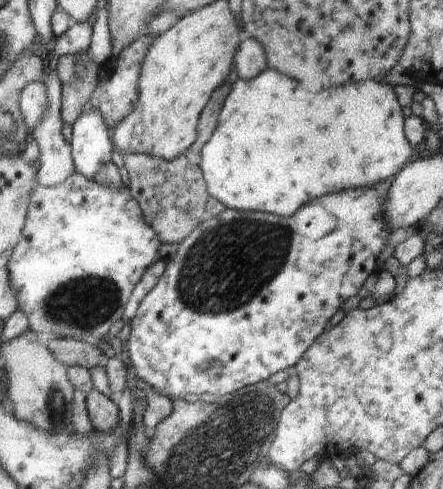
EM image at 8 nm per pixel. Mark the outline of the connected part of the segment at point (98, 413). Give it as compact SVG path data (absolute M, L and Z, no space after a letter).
M98 388L86 393L86 408L89 420L98 432L109 432L120 420L119 409L114 399Z

